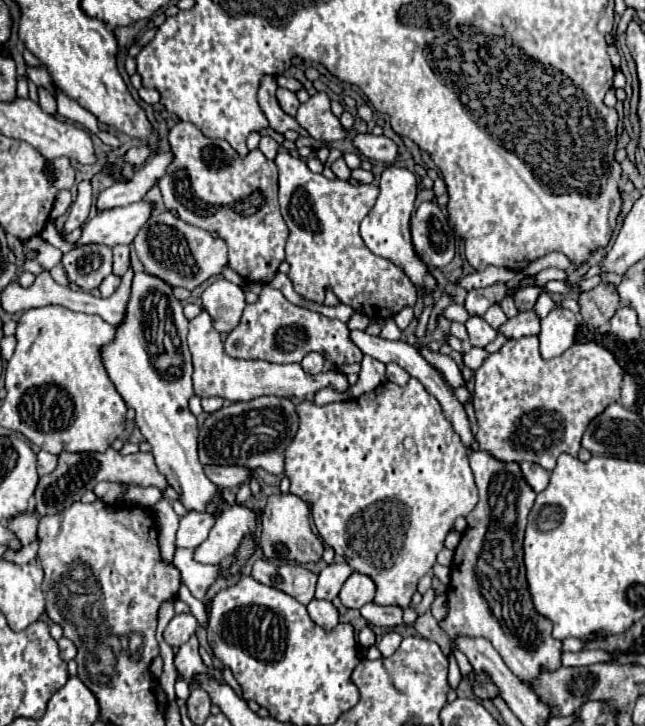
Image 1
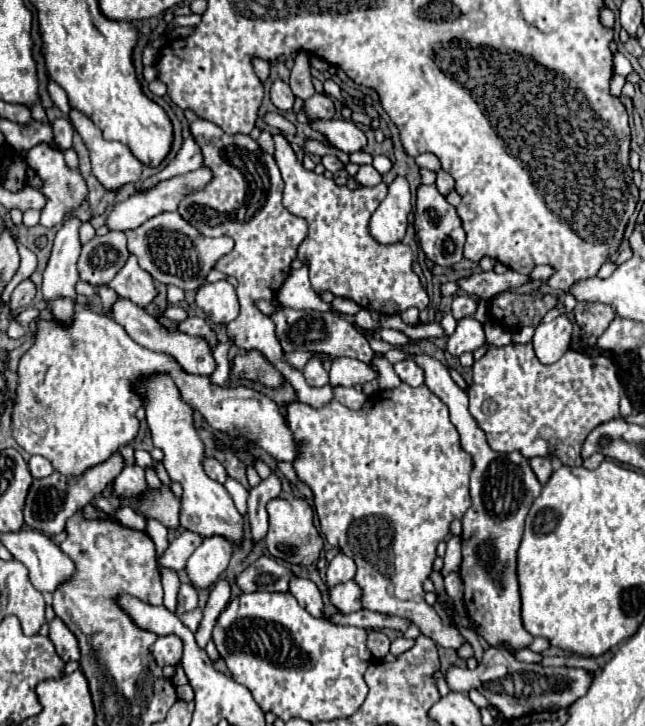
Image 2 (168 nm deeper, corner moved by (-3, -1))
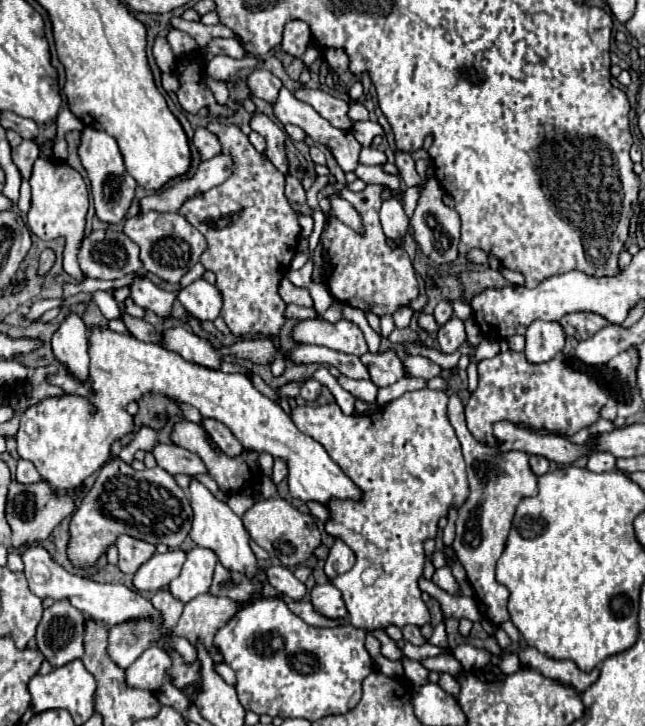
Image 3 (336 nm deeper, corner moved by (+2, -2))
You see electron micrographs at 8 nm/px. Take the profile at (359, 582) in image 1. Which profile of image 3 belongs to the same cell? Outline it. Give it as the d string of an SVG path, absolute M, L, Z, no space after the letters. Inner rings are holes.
M326 583L326 585L318 585L310 591L310 597L312 597L312 605L316 611L320 611L322 615L326 617L348 617L348 611L346 611L346 605L342 601L342 593L338 587L334 587L332 583Z

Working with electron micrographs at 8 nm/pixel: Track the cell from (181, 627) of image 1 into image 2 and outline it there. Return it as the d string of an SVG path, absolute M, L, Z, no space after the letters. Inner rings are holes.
M173 634L157 638L157 642L151 646L151 656L155 658L155 664L161 668L179 664L181 654L183 654L183 642Z

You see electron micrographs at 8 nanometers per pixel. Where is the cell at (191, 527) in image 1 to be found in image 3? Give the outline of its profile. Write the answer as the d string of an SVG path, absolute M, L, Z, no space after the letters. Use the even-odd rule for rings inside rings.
M170 549L166 553L154 553L136 573L134 585L138 591L158 591L180 575L186 551Z

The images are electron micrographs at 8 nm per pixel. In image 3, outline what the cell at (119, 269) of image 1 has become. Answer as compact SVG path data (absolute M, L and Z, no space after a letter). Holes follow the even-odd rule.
M140 273L130 285L130 299L136 305L140 305L144 309L150 309L150 311L154 311L156 315L162 315L162 317L170 315L174 297L176 297L176 291L160 289L144 273Z

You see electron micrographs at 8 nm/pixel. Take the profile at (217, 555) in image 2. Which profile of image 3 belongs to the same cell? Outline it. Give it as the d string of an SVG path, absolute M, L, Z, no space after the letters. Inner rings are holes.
M194 547L192 551L188 551L186 563L182 565L182 573L170 583L170 593L184 603L194 599L196 595L208 593L216 563L218 557L212 549Z

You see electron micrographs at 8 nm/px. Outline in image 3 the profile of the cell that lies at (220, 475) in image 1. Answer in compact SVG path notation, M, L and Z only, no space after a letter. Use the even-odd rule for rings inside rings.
M158 443L152 453L154 453L158 465L160 465L164 471L168 471L170 475L176 475L176 473L186 473L186 475L208 473L208 469L206 469L206 465L202 463L202 459L200 459L196 453L186 451L186 449L182 449L182 447Z

